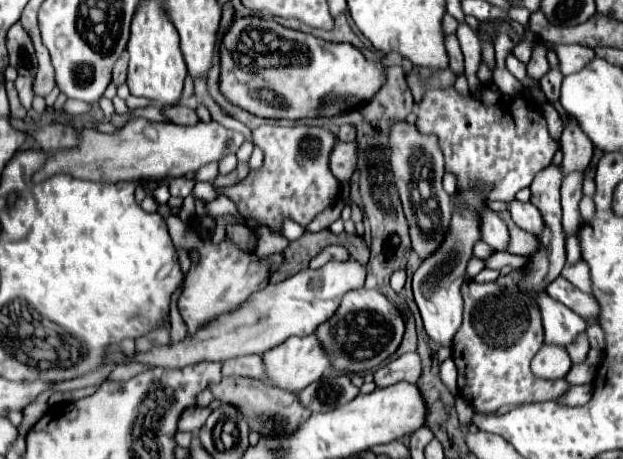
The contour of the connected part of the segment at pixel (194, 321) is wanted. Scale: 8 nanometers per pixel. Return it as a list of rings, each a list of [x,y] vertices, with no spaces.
[[[171,215],[165,221],[167,221],[169,235],[171,235],[175,245],[185,247],[185,249],[195,247],[201,253],[197,267],[193,265],[189,269],[183,293],[179,297],[179,311],[181,311],[181,317],[185,319],[185,323],[187,323],[189,333],[195,333],[195,329],[199,329],[207,321],[215,319],[221,313],[229,313],[229,311],[237,309],[241,303],[245,303],[251,293],[259,291],[265,285],[269,271],[271,271],[271,265],[275,265],[275,261],[281,261],[279,255],[273,255],[271,259],[259,261],[251,253],[243,253],[243,251],[235,249],[227,241],[221,241],[221,245],[203,243],[203,241],[197,239],[195,231],[191,231],[189,225],[185,225],[177,215]]]

